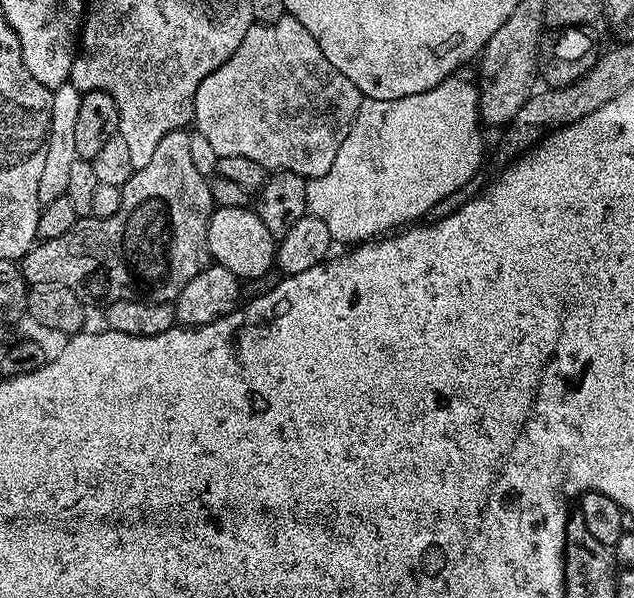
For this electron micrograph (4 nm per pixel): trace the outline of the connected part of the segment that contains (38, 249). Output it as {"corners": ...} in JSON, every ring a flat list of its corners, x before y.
{"corners":[[184,128,171,131,159,139,151,163,134,169,131,179,121,186,121,210,110,217,82,217,71,231,59,239,38,240,20,258,21,274,29,285,63,283,81,294,82,298,108,303,129,298,156,298,176,302,179,291,199,275,211,258,207,247,209,216,215,208,207,177,199,173,190,154,190,134]]}

